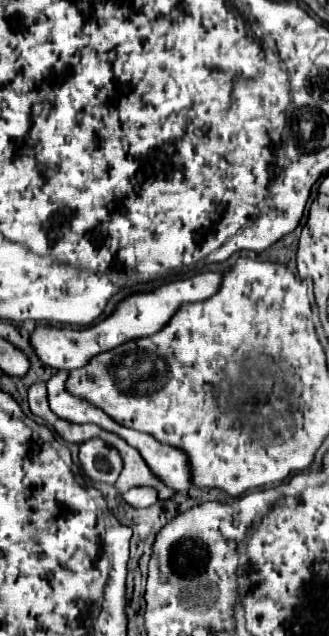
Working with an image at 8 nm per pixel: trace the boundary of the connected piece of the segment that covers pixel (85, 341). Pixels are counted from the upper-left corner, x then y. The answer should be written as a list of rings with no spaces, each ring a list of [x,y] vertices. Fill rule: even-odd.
[[[212,271],[198,273],[190,279],[170,281],[152,291],[128,295],[126,299],[122,299],[116,305],[116,309],[112,311],[110,317],[102,319],[100,323],[96,323],[92,327],[84,327],[84,329],[64,329],[64,327],[52,327],[52,325],[34,327],[34,331],[30,333],[30,345],[36,353],[36,357],[50,367],[66,369],[66,371],[78,369],[78,367],[84,367],[84,363],[88,363],[88,359],[92,359],[94,355],[98,355],[102,351],[118,347],[130,339],[154,335],[170,321],[170,317],[178,311],[178,307],[182,303],[204,301],[210,295],[214,295],[218,291],[218,287],[220,287],[220,273],[212,273]]]

